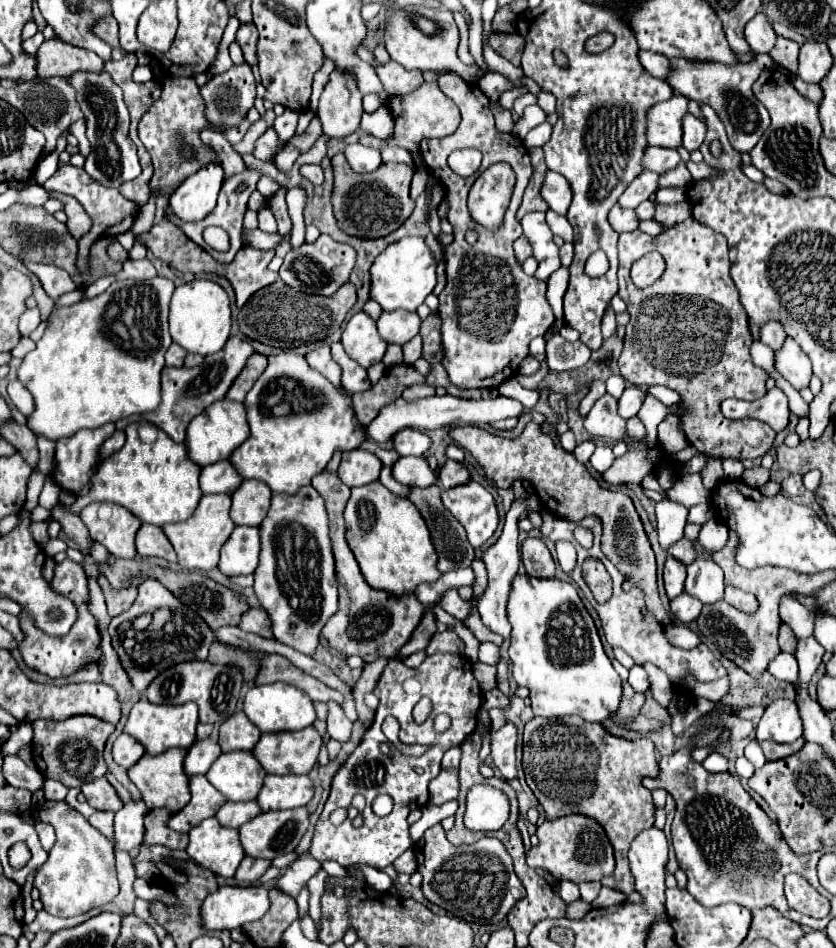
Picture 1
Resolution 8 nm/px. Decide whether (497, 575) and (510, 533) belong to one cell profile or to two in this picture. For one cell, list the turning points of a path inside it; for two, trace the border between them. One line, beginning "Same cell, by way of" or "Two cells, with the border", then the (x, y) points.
Same cell, by way of (505, 554)

